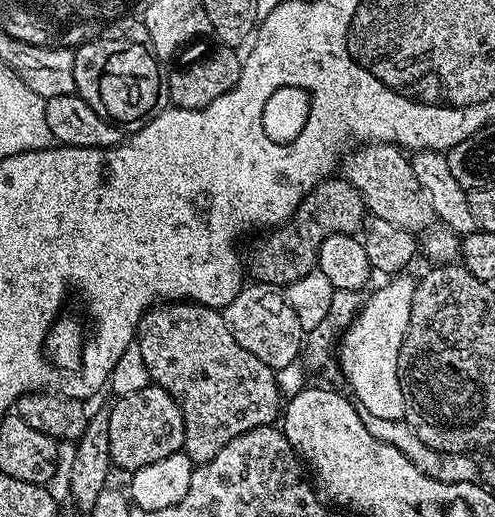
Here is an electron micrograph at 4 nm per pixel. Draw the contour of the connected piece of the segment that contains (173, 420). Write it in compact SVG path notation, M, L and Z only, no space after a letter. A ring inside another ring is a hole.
M150 384L142 388L142 392L130 392L130 396L122 396L113 401L108 410L110 424L110 456L113 467L118 471L135 472L146 468L146 464L155 464L158 460L166 460L166 456L174 456L184 449L184 421L180 405L160 386Z

